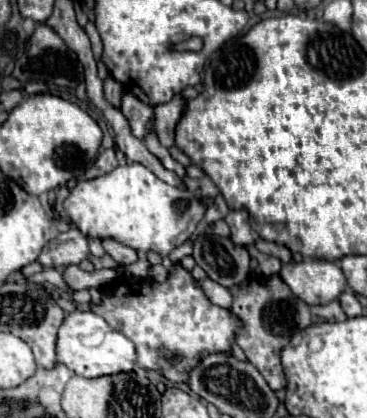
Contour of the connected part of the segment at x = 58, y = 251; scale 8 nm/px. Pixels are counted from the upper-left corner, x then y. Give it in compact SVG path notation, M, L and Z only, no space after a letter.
M72 227L66 233L60 233L44 251L40 253L38 261L44 267L66 267L66 265L78 265L82 259L90 255L86 237Z

